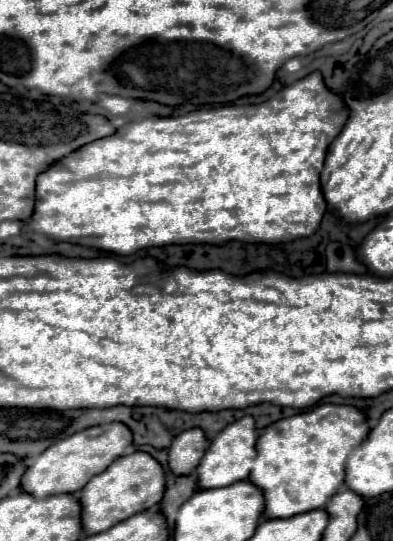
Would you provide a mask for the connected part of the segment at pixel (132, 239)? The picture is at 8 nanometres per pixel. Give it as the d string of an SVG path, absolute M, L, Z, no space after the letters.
M312 72L306 78L286 86L282 92L272 96L270 100L262 104L248 104L240 106L236 104L225 104L202 110L194 110L176 118L144 118L138 122L130 122L124 128L120 128L114 136L102 138L94 144L86 144L86 148L80 148L78 152L72 152L58 160L58 164L52 164L42 176L38 176L36 182L36 206L34 214L28 222L28 226L40 234L46 234L54 240L92 246L98 250L114 252L120 256L134 254L136 250L150 248L150 246L166 246L166 244L222 244L228 240L242 240L242 242L286 242L294 238L312 236L324 214L326 214L326 198L320 188L320 172L324 168L324 158L328 144L340 134L342 126L346 124L350 116L348 106L344 104L340 94L334 94L326 82L322 72Z

